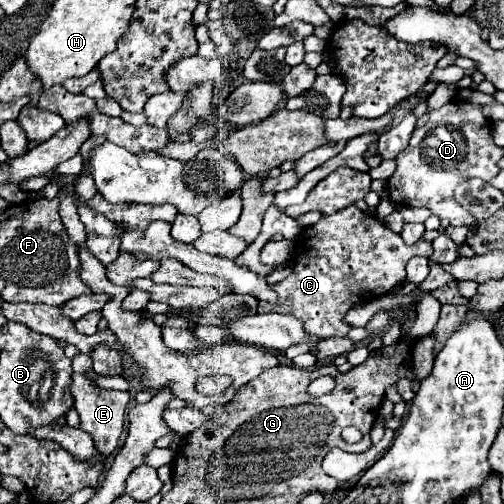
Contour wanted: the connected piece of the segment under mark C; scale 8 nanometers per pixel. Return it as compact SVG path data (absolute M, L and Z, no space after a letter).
M350 205L334 215L322 215L320 221L312 225L312 231L310 227L304 227L296 247L298 255L294 251L292 259L294 271L274 285L278 305L260 301L258 313L294 315L320 339L348 335L352 327L344 321L344 317L354 305L394 291L400 283L404 283L404 267L412 257L430 257L434 253L432 243L424 239L408 247L398 233L384 225L382 219L360 211L356 205Z

